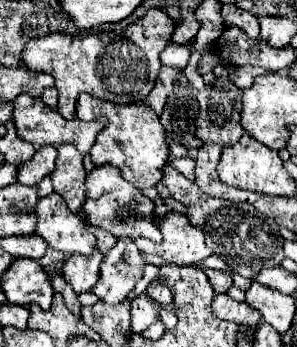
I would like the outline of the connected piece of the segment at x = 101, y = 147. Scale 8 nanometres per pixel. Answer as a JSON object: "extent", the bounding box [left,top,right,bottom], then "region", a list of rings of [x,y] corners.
{"extent":[76,94,168,190],"region":[[[82,94],[76,100],[76,116],[84,122],[94,118],[108,118],[106,128],[96,136],[96,142],[90,150],[94,166],[112,164],[120,170],[122,178],[134,184],[138,190],[156,186],[162,178],[160,168],[168,162],[168,144],[166,132],[156,116],[156,112],[148,104],[110,104],[106,100],[98,100],[90,94]]]}

